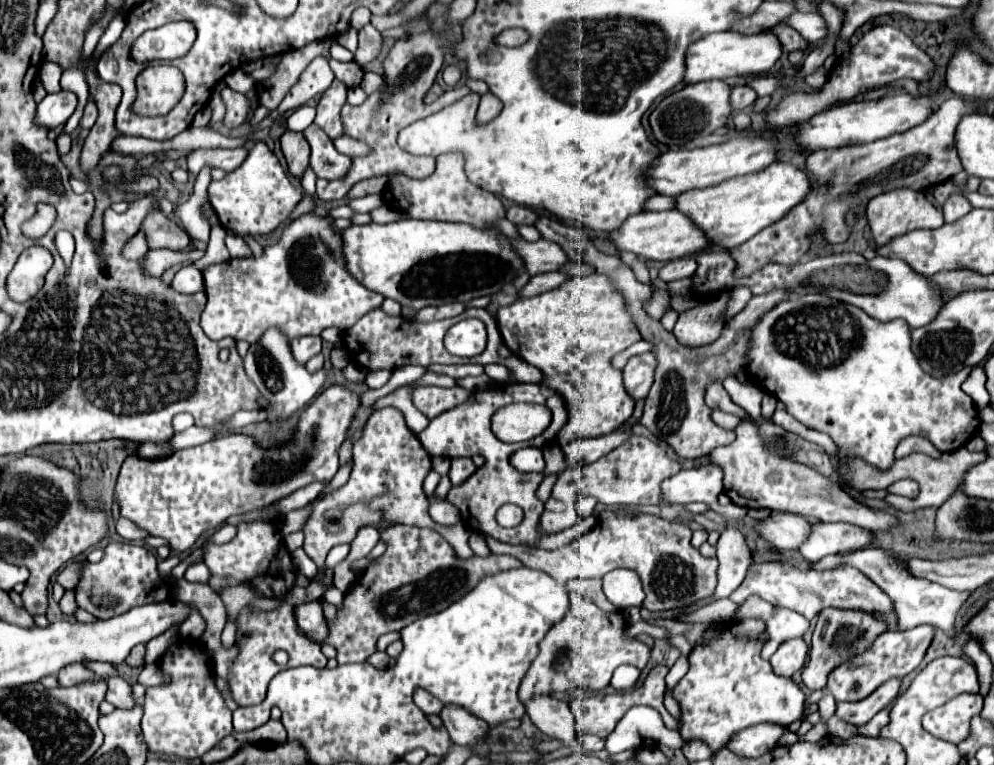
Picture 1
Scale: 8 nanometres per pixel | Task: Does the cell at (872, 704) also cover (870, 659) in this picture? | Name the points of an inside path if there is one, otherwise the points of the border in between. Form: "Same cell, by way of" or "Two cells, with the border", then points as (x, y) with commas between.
Two cells, with the border (837, 702), (864, 700), (886, 681), (893, 678), (901, 679)

